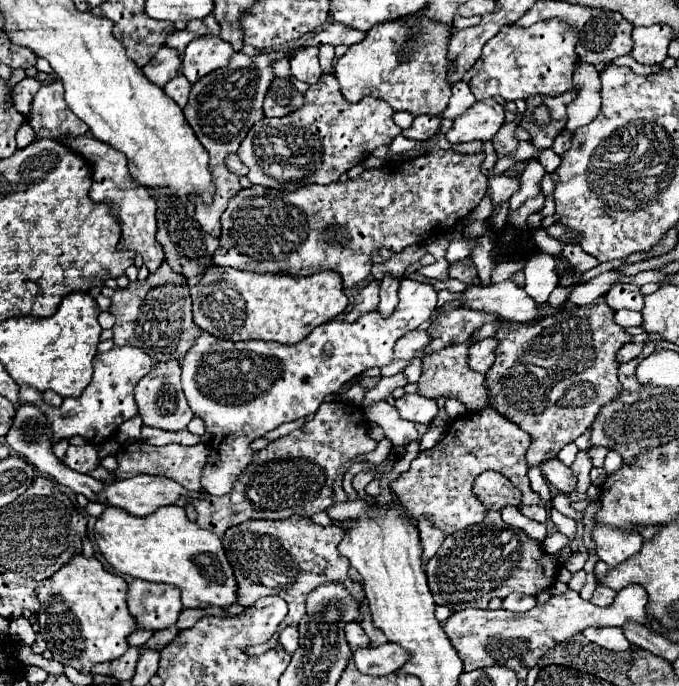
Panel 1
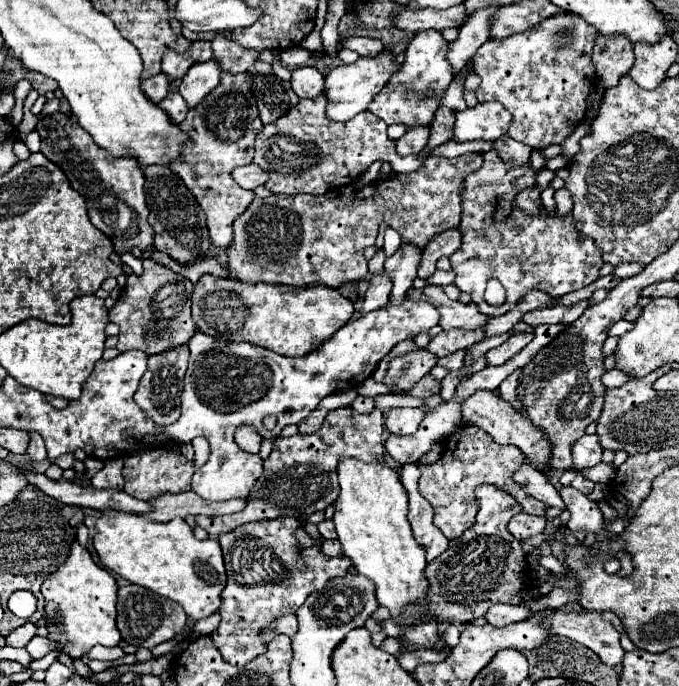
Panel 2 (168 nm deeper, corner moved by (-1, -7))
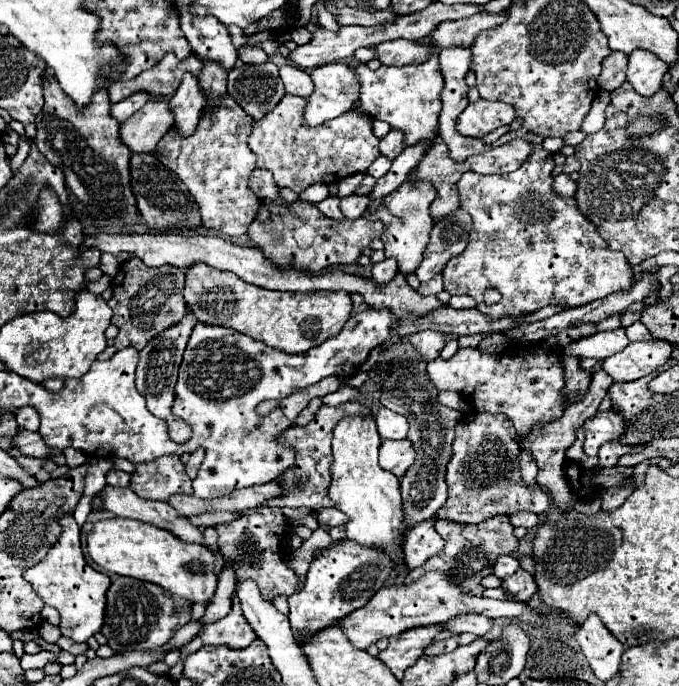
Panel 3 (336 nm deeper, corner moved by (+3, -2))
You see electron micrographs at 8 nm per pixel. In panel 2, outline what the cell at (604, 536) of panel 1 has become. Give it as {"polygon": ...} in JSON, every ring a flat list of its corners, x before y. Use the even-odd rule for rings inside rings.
{"polygon":[[561,487,561,497,571,513,571,517,567,521,567,529,571,529,571,531,583,529,587,533,599,533,605,527,603,515,601,515,597,503,589,501,583,493,579,493,573,487]]}

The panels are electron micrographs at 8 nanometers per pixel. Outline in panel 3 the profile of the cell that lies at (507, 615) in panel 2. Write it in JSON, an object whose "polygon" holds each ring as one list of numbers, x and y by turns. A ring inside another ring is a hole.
{"polygon":[[463,614,463,616,457,616,453,618,451,622,445,624,447,630,455,632,455,634,461,634,461,632,473,632,477,636,485,636,485,632,491,630,493,626,493,620,483,616,483,614]]}

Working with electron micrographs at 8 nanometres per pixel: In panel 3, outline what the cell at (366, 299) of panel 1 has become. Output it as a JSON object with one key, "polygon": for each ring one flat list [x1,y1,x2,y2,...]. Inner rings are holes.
{"polygon":[[393,258,383,260,383,262,379,262,379,264,373,264,373,280,375,280,377,284,389,282,391,278,395,278,395,274,397,274,397,262,395,262]]}

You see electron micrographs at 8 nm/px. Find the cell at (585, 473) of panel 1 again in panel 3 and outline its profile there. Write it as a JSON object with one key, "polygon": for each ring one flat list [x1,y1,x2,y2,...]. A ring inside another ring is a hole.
{"polygon":[[617,410,599,412,583,424,585,444,583,450,587,456,597,456,597,450,603,442,617,440,623,434,623,416]]}

